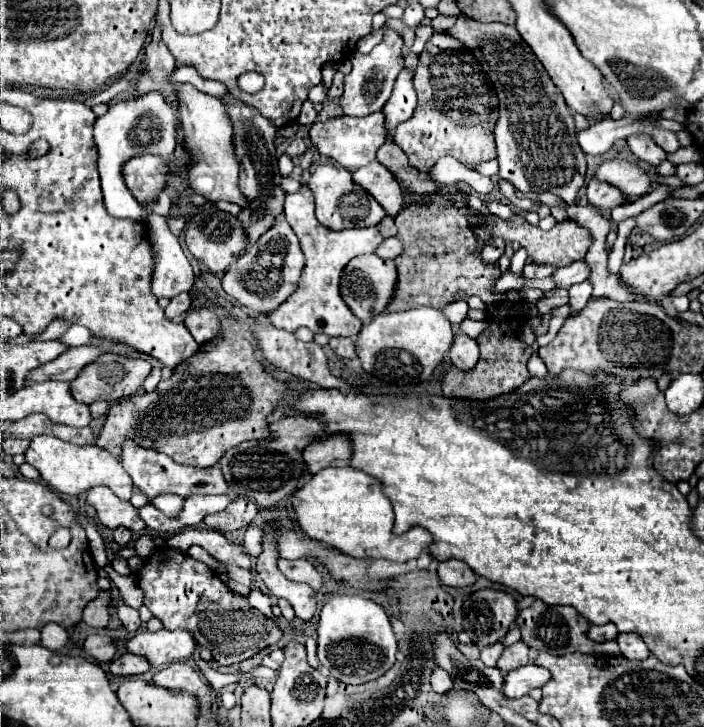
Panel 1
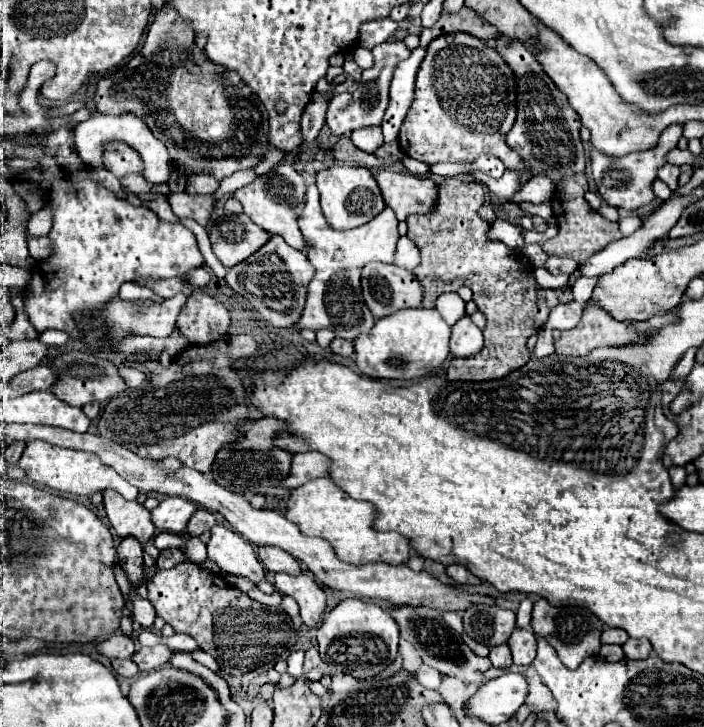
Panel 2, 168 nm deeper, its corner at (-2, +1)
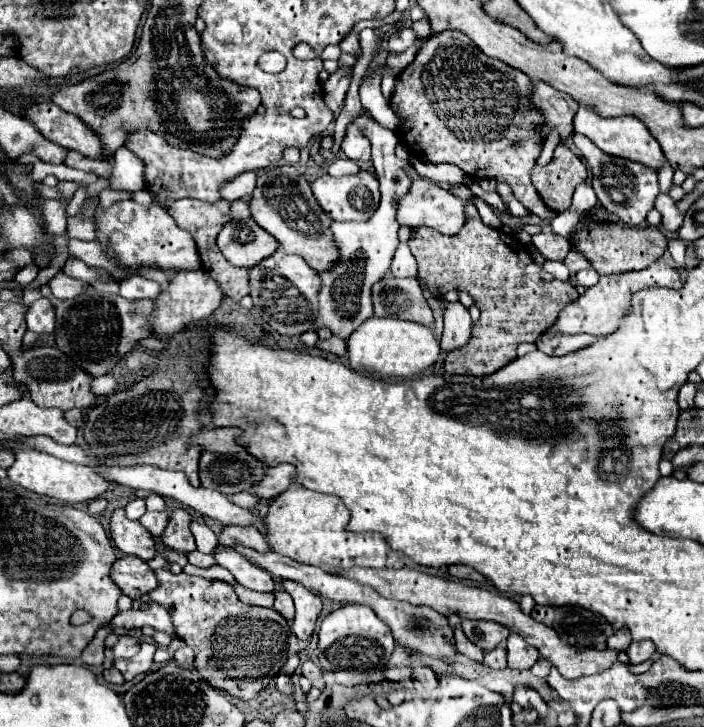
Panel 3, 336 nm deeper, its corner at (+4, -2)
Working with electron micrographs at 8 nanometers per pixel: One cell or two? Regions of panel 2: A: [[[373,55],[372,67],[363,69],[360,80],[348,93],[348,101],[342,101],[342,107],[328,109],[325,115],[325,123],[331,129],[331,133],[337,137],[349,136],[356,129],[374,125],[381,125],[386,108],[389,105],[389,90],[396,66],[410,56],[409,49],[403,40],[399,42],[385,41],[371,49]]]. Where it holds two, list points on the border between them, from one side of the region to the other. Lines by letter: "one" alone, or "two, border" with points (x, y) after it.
A: one

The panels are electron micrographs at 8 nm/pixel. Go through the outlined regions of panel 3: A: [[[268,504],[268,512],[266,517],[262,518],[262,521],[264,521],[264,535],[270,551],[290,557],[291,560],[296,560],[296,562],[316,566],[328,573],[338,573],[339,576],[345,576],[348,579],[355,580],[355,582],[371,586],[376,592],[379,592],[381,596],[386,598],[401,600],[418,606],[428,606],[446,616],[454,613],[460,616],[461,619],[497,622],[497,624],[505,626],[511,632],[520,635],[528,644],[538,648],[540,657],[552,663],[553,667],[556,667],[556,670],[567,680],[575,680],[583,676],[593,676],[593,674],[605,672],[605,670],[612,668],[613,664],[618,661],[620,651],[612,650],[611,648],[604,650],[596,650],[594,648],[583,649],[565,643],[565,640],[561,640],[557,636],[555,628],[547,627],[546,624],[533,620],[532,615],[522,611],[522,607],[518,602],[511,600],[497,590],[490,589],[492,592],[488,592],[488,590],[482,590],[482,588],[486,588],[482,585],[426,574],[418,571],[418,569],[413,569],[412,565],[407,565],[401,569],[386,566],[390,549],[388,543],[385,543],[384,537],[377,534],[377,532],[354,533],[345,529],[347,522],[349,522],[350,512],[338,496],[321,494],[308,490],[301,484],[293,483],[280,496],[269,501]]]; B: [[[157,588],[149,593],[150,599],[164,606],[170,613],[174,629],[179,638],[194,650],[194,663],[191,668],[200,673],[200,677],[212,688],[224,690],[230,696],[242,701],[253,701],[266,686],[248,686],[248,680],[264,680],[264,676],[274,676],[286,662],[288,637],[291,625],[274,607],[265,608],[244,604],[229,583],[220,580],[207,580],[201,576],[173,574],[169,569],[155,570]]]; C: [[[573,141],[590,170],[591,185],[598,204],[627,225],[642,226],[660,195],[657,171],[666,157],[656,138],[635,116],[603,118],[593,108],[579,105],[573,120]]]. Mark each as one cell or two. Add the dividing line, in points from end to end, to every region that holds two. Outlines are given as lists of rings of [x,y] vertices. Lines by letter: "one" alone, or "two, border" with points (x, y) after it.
A: two, border (386, 566), (377, 568), (355, 565), (350, 569), (336, 572)
B: one
C: two, border (574, 133), (582, 133), (611, 155), (631, 159), (656, 171)

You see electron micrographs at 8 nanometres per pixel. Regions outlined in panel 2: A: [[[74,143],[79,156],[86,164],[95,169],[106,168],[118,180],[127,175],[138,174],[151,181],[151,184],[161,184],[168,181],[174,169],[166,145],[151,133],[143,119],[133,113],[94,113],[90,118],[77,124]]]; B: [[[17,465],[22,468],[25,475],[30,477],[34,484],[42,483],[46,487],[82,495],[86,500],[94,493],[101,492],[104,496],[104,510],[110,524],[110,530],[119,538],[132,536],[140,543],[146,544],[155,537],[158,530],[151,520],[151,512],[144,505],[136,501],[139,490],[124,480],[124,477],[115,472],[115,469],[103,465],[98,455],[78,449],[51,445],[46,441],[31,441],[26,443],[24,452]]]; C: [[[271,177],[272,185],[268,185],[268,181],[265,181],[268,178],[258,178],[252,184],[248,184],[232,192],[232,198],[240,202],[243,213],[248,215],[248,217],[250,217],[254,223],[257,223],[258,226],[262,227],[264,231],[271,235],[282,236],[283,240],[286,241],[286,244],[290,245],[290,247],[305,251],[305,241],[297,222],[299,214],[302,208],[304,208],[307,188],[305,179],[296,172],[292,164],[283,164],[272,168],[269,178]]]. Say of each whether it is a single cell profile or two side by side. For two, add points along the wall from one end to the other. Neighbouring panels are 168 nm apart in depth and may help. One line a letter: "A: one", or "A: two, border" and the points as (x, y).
A: two, border (105, 167), (102, 159), (104, 146), (111, 141), (121, 141), (140, 157), (143, 175)
B: two, border (101, 492), (105, 488), (111, 488), (125, 498), (135, 500)
C: one

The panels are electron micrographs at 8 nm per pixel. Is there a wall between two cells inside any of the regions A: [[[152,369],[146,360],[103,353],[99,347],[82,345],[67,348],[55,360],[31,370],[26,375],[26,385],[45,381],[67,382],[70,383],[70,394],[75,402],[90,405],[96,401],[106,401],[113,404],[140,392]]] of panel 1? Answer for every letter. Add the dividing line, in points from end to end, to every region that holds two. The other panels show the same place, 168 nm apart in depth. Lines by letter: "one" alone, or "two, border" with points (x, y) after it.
A: two, border (102, 352), (95, 360), (86, 363), (68, 382)

